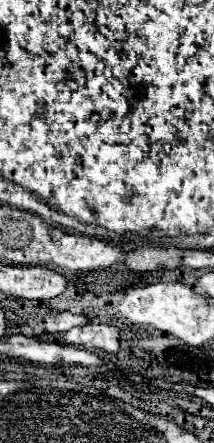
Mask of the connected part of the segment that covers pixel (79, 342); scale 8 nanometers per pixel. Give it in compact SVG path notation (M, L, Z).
M89 323L85 327L75 327L63 333L67 345L85 347L89 351L117 353L119 351L119 329L113 325L97 325Z

